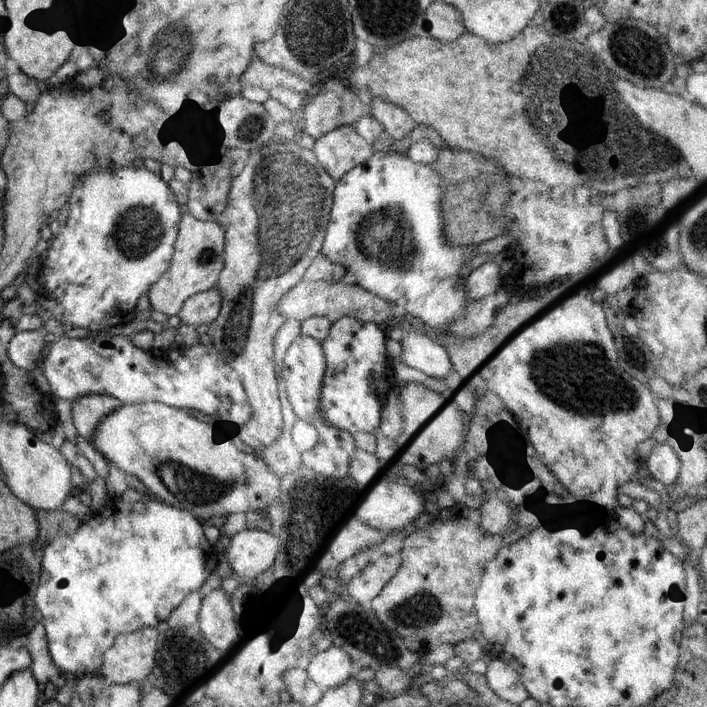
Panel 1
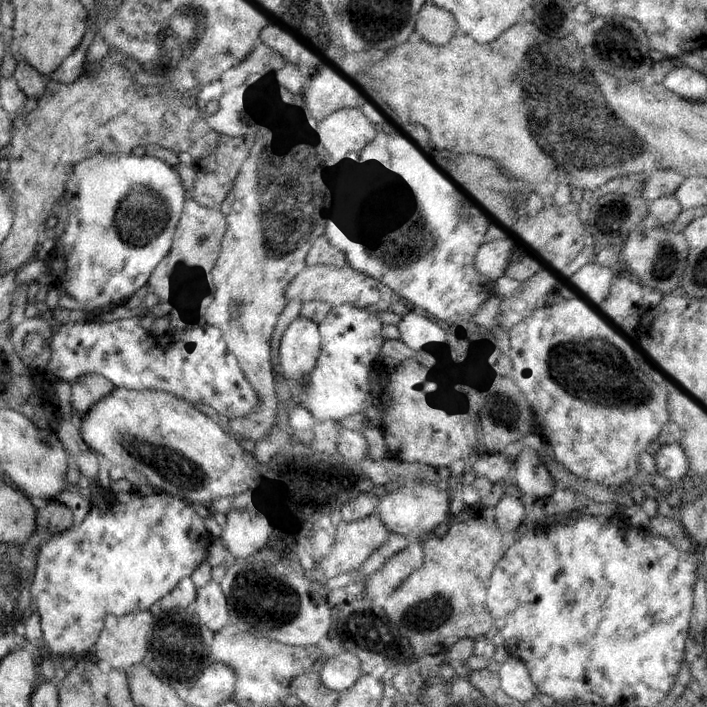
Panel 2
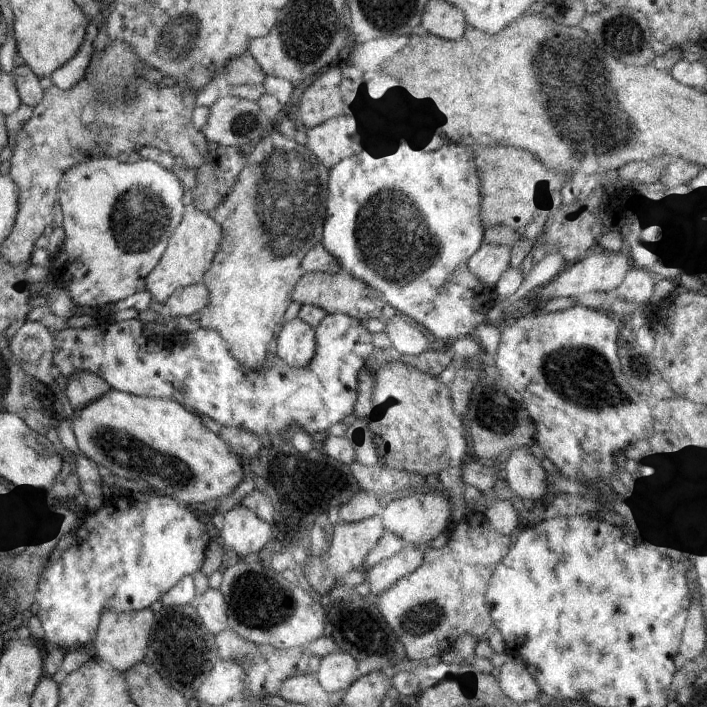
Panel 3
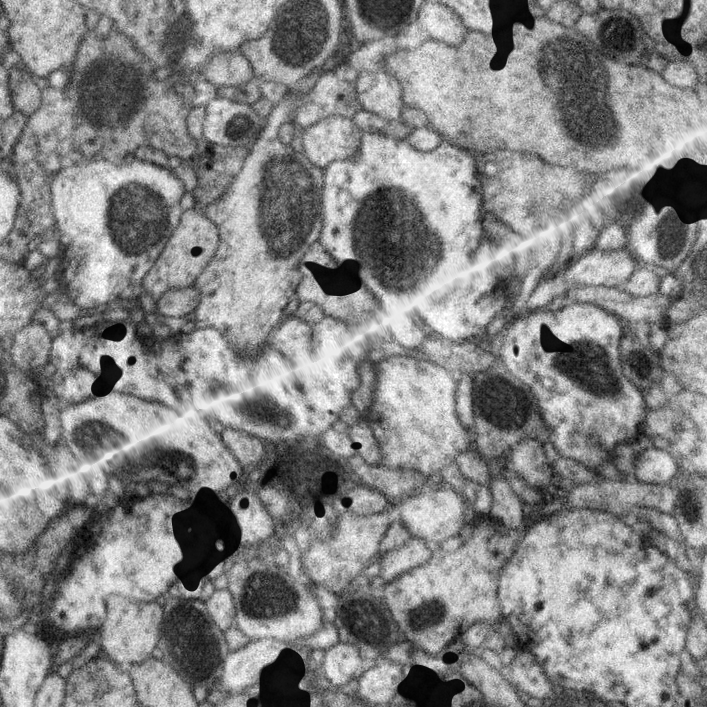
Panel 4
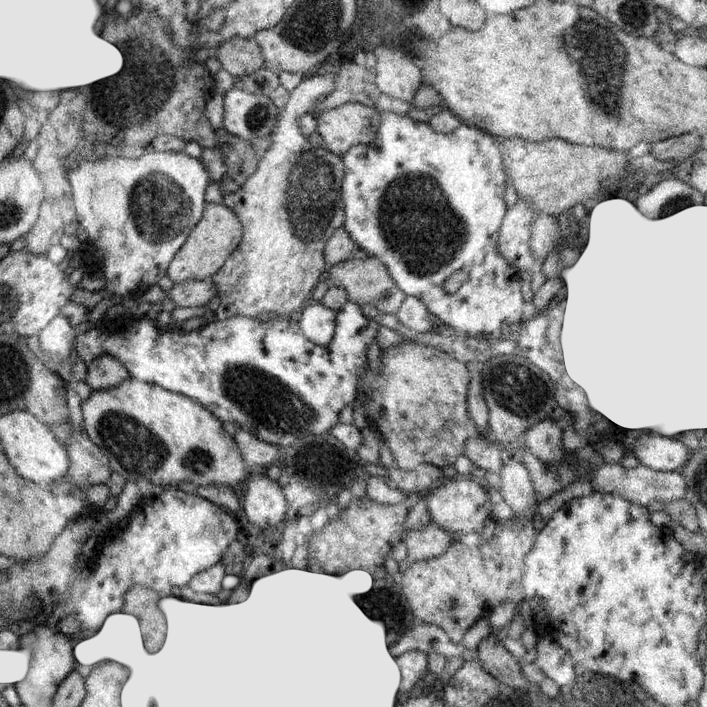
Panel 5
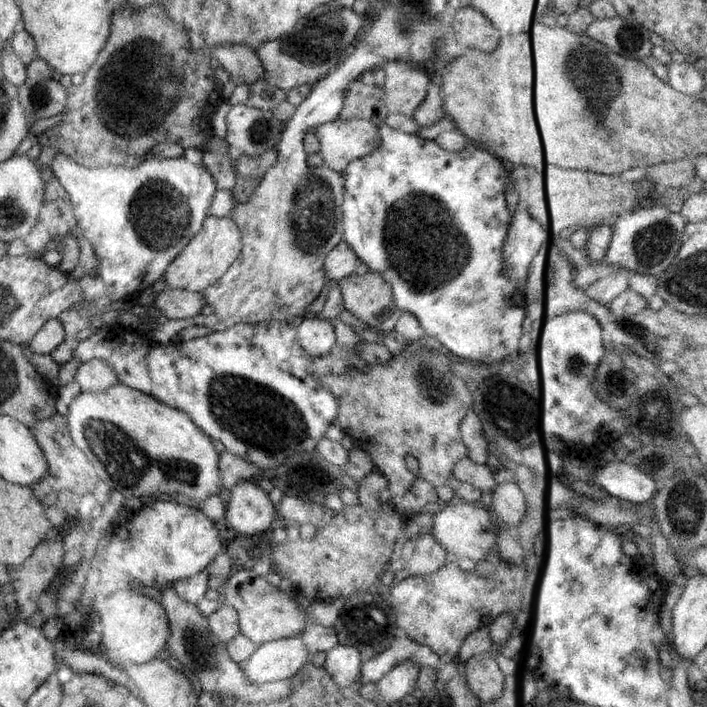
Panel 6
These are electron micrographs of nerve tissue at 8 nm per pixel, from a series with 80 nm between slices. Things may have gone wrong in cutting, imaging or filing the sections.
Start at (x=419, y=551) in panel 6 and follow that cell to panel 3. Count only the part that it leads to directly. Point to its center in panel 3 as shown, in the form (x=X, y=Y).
(x=410, y=559)

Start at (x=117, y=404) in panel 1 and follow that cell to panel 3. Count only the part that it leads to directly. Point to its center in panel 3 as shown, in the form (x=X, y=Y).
(x=85, y=389)

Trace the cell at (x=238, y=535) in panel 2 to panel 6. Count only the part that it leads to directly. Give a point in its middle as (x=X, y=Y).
(x=251, y=512)

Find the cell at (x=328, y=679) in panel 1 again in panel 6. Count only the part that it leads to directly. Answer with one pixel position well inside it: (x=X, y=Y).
(x=344, y=665)

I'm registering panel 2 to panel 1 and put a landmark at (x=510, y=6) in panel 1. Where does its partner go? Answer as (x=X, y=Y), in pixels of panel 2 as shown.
(x=498, y=7)

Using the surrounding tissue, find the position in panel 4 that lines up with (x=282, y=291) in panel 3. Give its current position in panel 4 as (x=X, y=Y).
(x=276, y=294)

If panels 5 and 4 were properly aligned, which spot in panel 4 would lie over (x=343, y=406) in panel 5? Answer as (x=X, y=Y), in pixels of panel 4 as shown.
(x=330, y=412)

